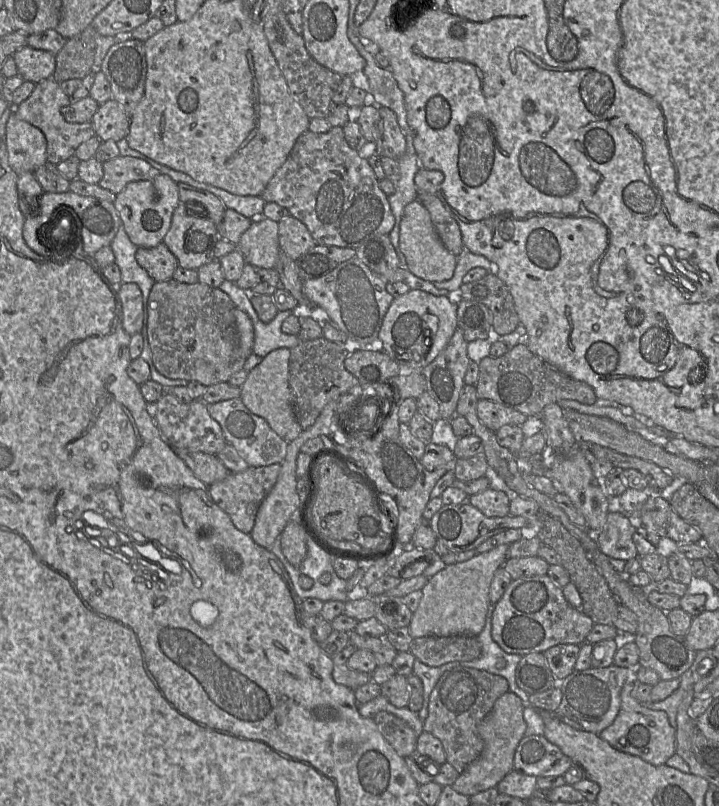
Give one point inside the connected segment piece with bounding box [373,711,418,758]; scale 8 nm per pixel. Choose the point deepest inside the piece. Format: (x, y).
(398, 733)

